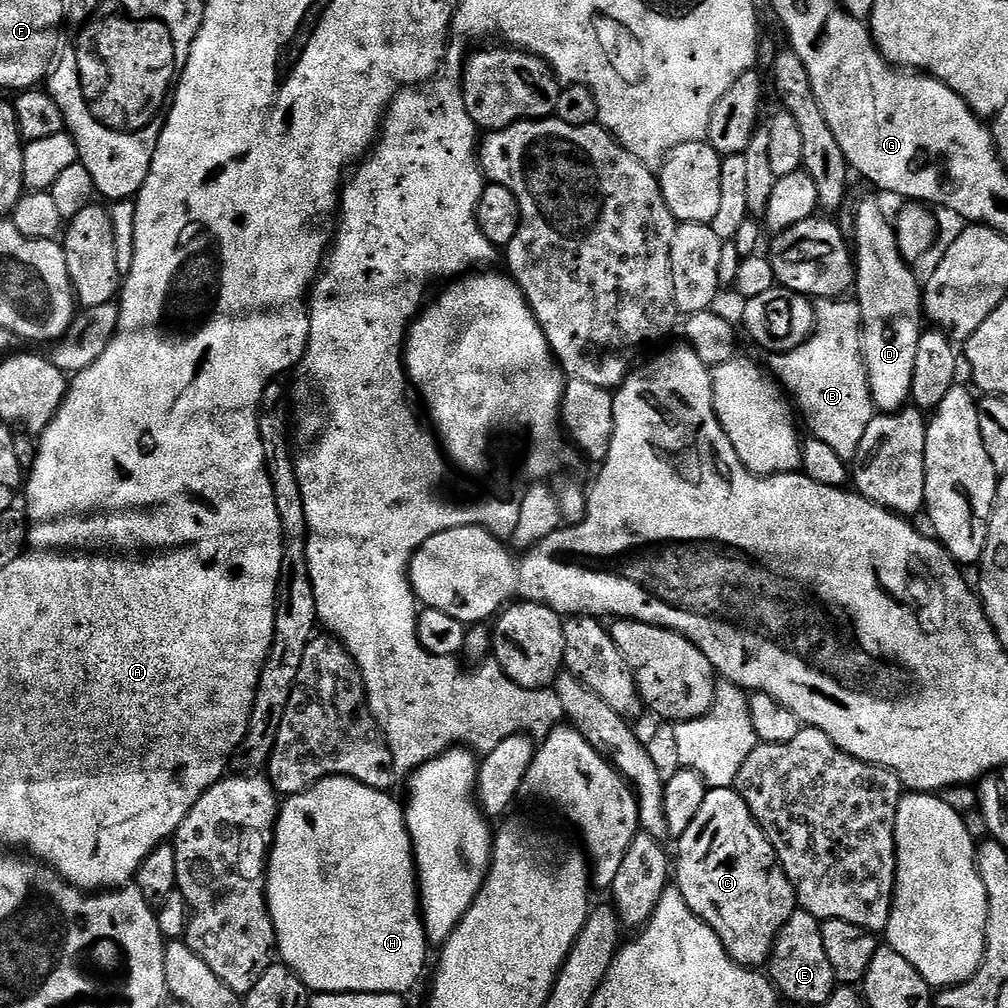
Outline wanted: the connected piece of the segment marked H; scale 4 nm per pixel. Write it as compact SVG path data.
M328 776L304 792L295 793L279 805L276 830L266 861L266 891L268 913L272 916L276 931L278 956L283 963L309 988L316 992L408 992L420 980L424 963L428 960L430 945L424 933L424 921L420 915L418 899L418 877L416 862L412 854L412 839L408 833L408 823L404 821L404 808L388 796L387 791L367 788L362 782L345 776Z

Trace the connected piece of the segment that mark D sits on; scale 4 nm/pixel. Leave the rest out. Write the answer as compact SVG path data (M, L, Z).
M864 200L854 209L854 267L856 283L854 299L860 305L862 314L862 352L864 368L868 372L868 385L872 395L872 403L877 413L899 412L912 399L912 383L914 382L914 358L918 355L918 342L922 331L924 316L924 298L921 281L916 281L912 273L913 265L904 259L896 241L896 230L890 216L880 209L876 200Z

